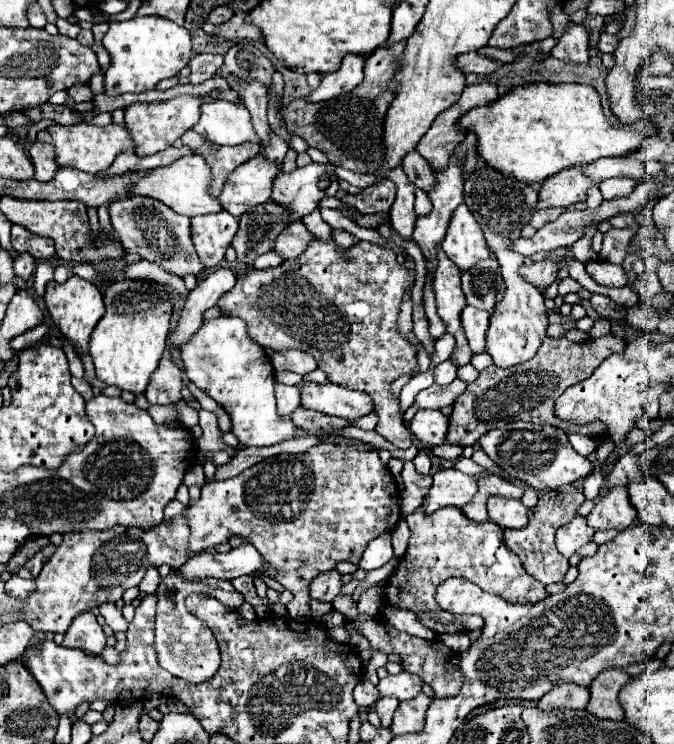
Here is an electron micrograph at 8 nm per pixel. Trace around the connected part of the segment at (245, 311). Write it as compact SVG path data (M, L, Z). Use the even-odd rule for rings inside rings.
M316 238L316 240L308 246L308 250L306 250L304 254L300 254L300 256L296 256L296 258L292 258L292 260L284 260L278 268L270 268L270 270L250 270L246 276L238 278L236 286L234 286L228 294L224 294L224 296L218 300L218 306L222 308L222 312L224 312L226 316L240 316L242 320L246 320L246 324L248 324L248 334L252 336L252 340L260 342L260 346L270 348L270 350L274 350L274 352L278 352L278 350L282 350L282 348L298 348L298 350L304 350L304 352L308 352L308 354L314 356L314 360L318 362L318 368L328 376L328 380L332 380L332 382L336 382L336 384L340 384L340 386L352 388L352 390L366 392L366 394L372 398L372 402L374 402L374 412L378 414L376 432L378 432L380 436L388 438L396 448L408 448L408 446L412 444L412 434L410 434L410 430L406 428L406 424L404 424L404 420L402 420L400 400L392 394L392 388L390 388L390 384L392 384L396 378L400 378L400 376L404 376L404 374L410 374L410 376L412 376L412 374L416 374L416 370L418 370L418 364L416 364L416 348L400 336L398 324L396 324L398 312L400 312L400 302L402 302L402 296L404 296L404 292L406 292L408 286L412 286L412 274L408 272L406 264L398 266L396 254L394 254L390 248L382 248L382 246L376 246L376 244L370 244L370 242L358 242L356 246L344 250L344 248L340 248L334 240L322 242L322 240ZM342 254L348 254L350 260L344 260Z

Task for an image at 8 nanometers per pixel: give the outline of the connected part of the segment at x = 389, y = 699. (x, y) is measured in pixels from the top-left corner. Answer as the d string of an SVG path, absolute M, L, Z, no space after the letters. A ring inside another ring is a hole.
M384 696L384 698L380 698L380 700L376 702L374 710L376 710L376 714L380 716L384 728L390 728L392 716L394 716L394 710L396 710L396 708L398 708L398 700L396 700L394 696Z

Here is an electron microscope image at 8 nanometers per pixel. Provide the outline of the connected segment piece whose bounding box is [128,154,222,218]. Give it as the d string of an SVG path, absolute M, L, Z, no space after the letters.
M196 154L192 156L182 156L178 160L174 160L168 166L160 166L154 170L148 170L144 174L144 178L136 180L130 186L128 196L148 196L154 200L164 202L166 206L170 206L176 214L182 216L200 216L200 214L208 214L208 212L220 212L220 202L218 198L212 198L208 194L208 182L210 182L210 168L204 162L204 158L198 158Z

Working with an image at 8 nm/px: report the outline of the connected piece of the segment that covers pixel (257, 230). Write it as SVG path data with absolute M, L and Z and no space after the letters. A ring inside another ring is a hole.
M266 202L252 208L240 218L240 228L232 240L238 262L252 266L254 260L274 248L278 234L290 224L288 214L276 202Z

